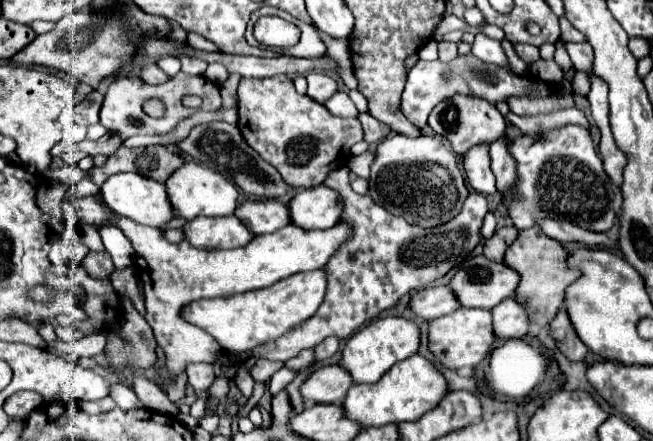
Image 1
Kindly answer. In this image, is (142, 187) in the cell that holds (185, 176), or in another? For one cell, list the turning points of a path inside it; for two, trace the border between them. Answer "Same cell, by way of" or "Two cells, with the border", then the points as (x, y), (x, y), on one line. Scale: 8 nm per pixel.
Two cells, with the border (165, 183), (169, 195), (169, 200), (171, 201), (174, 211), (176, 211), (177, 214)

